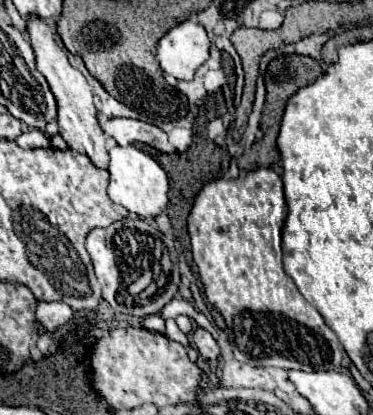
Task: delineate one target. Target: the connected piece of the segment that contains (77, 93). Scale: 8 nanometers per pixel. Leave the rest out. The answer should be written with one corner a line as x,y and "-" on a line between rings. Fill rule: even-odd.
27,16
27,36
29,42
33,46
35,52
35,62
37,62
37,70
45,76
55,100
57,100
57,126
59,126
59,134
63,136
63,140
67,142
67,146
75,152
81,152
85,156
89,156
89,160
97,166
97,168
107,168
109,166
109,154
105,148
105,132
99,128
97,122
97,108
93,104
93,92
85,80
85,76
71,68
67,54
55,44
53,40
53,32
51,28
41,22
41,18
37,16

